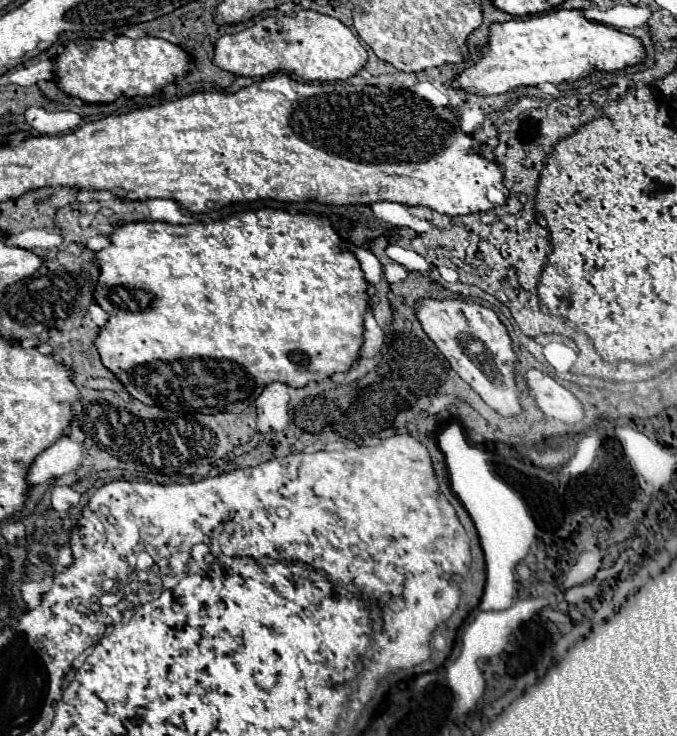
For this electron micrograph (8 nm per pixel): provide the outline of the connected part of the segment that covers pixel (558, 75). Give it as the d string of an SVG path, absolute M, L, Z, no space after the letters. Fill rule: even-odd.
M554 9L542 15L494 23L488 43L480 47L480 53L480 61L468 67L452 87L478 95L496 95L542 83L572 83L594 71L614 73L646 59L644 45L638 37L604 23L588 21L580 9Z

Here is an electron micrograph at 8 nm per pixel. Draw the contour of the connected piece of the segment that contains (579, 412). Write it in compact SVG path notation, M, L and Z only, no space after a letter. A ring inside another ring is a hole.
M530 369L526 379L530 393L536 399L536 405L548 417L554 417L568 425L574 425L584 419L584 407L576 399L576 395L570 389L562 387L558 381L554 381L550 375L538 369Z

